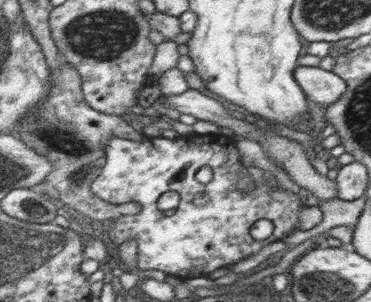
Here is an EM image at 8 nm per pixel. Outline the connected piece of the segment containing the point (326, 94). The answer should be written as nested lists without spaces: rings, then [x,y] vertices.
[[[298,66],[293,74],[307,100],[315,103],[331,105],[337,102],[347,89],[343,78],[319,67]]]

